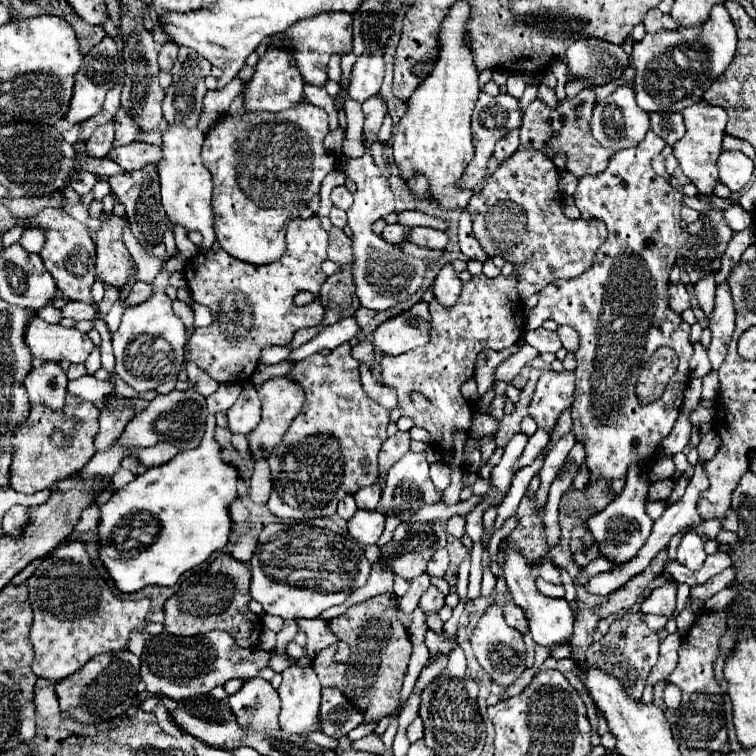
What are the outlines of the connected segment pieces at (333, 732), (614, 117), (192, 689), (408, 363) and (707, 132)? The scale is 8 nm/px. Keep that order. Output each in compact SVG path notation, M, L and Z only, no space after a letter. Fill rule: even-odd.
M323 688L321 708L319 708L321 732L339 740L341 736L357 728L361 724L361 712L349 706L351 706L349 700L339 690Z
M619 86L609 98L597 102L593 108L591 134L601 146L611 148L613 152L637 146L645 138L647 130L649 130L649 114L635 104L635 94L629 86Z
M213 630L199 636L173 636L159 634L147 640L145 656L141 658L141 680L153 694L163 694L175 700L191 698L197 694L207 694L215 686L223 686L231 678L249 680L255 678L261 668L267 666L269 652L259 648L241 648L233 642L231 634Z
M515 266L509 276L487 278L485 274L473 276L469 282L463 282L461 294L455 306L445 308L435 298L429 304L435 308L435 326L431 330L431 340L427 346L409 350L399 356L383 356L381 360L381 378L383 384L397 390L399 406L403 416L411 416L415 426L423 428L431 436L431 444L437 448L441 456L455 452L455 434L467 434L473 422L473 406L463 398L461 386L475 372L475 358L483 348L505 350L513 346L521 332L525 332L525 308L517 294L517 274L521 266ZM521 320L521 326L519 326ZM521 328L521 330L519 330ZM417 390L425 394L433 402L433 410L417 412L409 410L407 394Z
M699 100L693 106L689 106L689 108L683 110L683 118L685 118L687 132L675 144L673 154L679 160L679 166L685 172L685 176L689 176L691 182L699 188L699 194L713 194L713 186L719 180L715 162L717 162L717 156L723 152L721 150L721 140L725 136L725 124L727 124L725 108L707 104L705 100Z

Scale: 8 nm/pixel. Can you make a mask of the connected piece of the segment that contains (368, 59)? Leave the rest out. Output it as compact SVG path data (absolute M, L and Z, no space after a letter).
M361 56L357 58L349 86L335 98L335 108L343 110L345 100L357 100L363 104L367 98L379 92L383 84L383 58L381 56Z

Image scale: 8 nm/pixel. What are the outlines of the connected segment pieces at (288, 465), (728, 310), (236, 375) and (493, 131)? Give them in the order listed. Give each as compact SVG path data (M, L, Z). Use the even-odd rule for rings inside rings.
M349 344L337 346L327 356L319 352L307 356L305 360L295 364L289 376L303 386L307 400L301 414L291 422L289 430L285 432L281 444L273 448L273 452L267 458L271 466L271 478L273 478L273 492L267 506L275 516L281 516L281 518L307 520L317 516L331 516L337 508L335 504L341 498L345 498L347 494L355 494L361 486L369 486L377 482L377 476L379 476L377 454L381 444L387 438L389 410L373 402L363 392L363 386L359 380L359 362L351 356Z
M727 282L717 286L715 308L709 316L709 328L713 332L713 340L709 344L709 360L711 360L713 370L719 370L721 362L725 360L725 354L727 354L727 348L731 342L731 334L735 328L735 308L733 308L733 300L731 300Z
M311 216L309 220L293 218L287 226L287 250L277 262L253 266L231 258L225 250L209 250L191 258L185 266L185 280L193 298L209 306L213 324L193 332L185 350L185 360L203 368L219 384L245 384L255 372L259 352L265 346L289 344L299 328L317 326L325 318L319 292L325 282L321 264L327 260L327 240L329 234L321 228L319 216ZM301 290L313 292L315 300L297 308L293 296Z
M485 92L479 94L479 100L475 104L475 112L473 112L473 142L475 142L475 158L469 162L469 166L465 168L465 174L461 176L459 186L465 190L473 190L479 184L485 182L485 172L487 172L487 162L493 156L493 148L499 142L499 138L503 138L505 134L509 134L509 130L515 130L521 126L523 114L519 108L521 100L511 96L511 94L497 94L497 96L489 96Z

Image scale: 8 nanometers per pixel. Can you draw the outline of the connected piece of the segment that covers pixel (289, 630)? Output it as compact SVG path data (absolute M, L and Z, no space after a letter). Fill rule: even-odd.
M285 620L285 626L283 626L283 630L277 634L277 646L275 646L275 650L277 650L277 654L279 656L287 656L287 642L289 640L293 640L295 638L295 634L297 634L297 622L289 622L289 620Z

